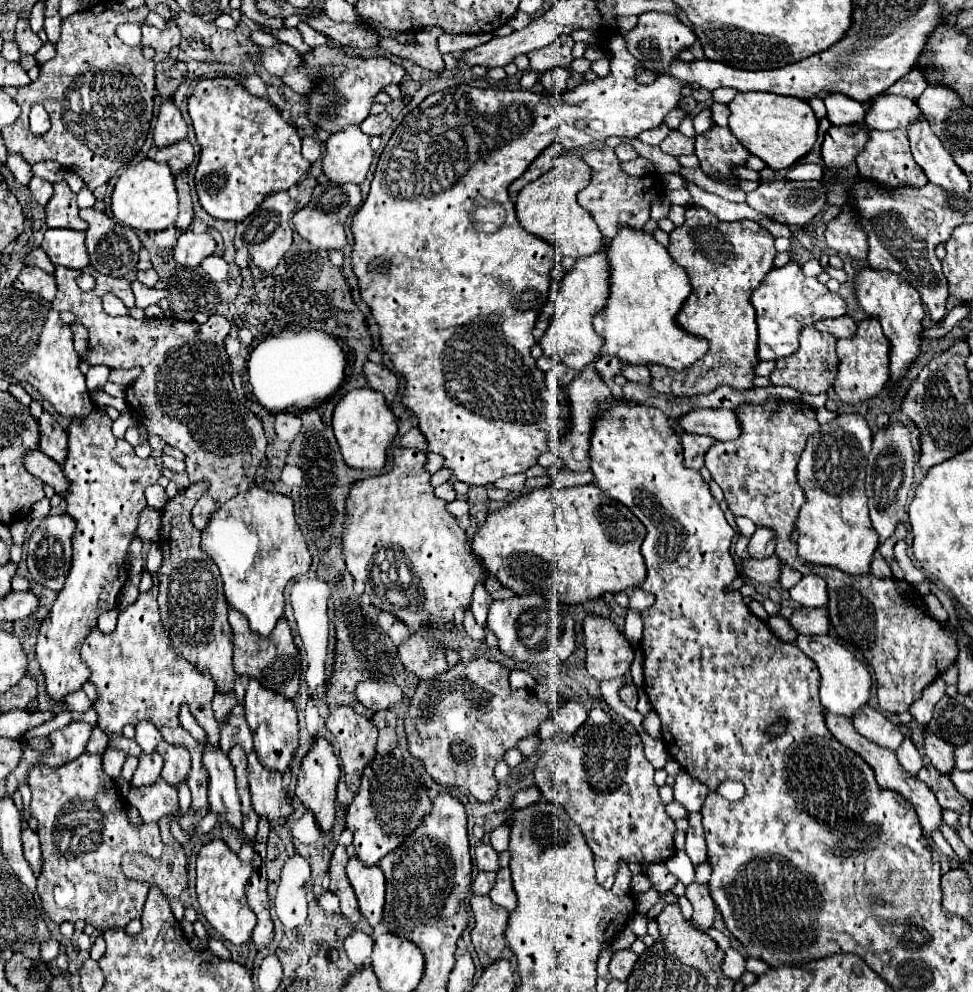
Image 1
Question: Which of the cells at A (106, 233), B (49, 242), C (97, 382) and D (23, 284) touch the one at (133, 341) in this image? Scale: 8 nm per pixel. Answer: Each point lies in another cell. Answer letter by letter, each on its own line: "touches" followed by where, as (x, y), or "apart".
A: touches (105, 273)
B: touches (72, 267)
C: touches (101, 363)
D: touches (56, 286)

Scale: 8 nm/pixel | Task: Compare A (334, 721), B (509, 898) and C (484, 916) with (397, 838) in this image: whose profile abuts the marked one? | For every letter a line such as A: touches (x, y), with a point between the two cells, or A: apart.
A: touches (362, 772)
B: apart
C: apart

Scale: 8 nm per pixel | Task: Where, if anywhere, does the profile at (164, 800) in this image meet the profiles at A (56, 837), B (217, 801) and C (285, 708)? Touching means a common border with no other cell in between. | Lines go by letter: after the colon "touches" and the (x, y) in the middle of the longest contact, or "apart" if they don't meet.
A: touches (149, 823)
B: apart
C: apart

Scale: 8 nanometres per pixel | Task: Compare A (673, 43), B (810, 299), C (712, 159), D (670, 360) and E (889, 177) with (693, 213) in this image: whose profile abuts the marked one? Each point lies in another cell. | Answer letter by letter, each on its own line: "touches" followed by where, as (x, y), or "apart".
A: apart
B: touches (755, 313)
C: apart
D: touches (678, 321)
E: apart

